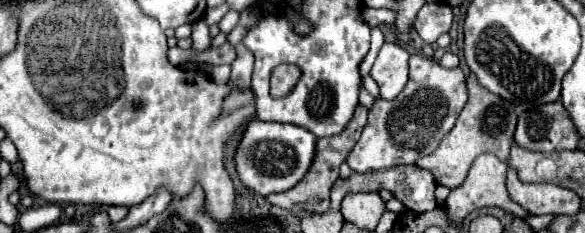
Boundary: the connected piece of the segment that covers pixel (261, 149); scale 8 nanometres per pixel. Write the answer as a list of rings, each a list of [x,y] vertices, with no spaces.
[[[252,119],[242,133],[242,139],[238,143],[234,163],[236,163],[236,173],[238,179],[242,181],[244,187],[260,193],[260,195],[270,195],[270,193],[280,193],[292,189],[296,183],[302,181],[306,171],[312,165],[314,157],[314,145],[316,145],[316,135],[312,135],[304,127],[296,127],[290,123],[268,123],[260,119]]]

